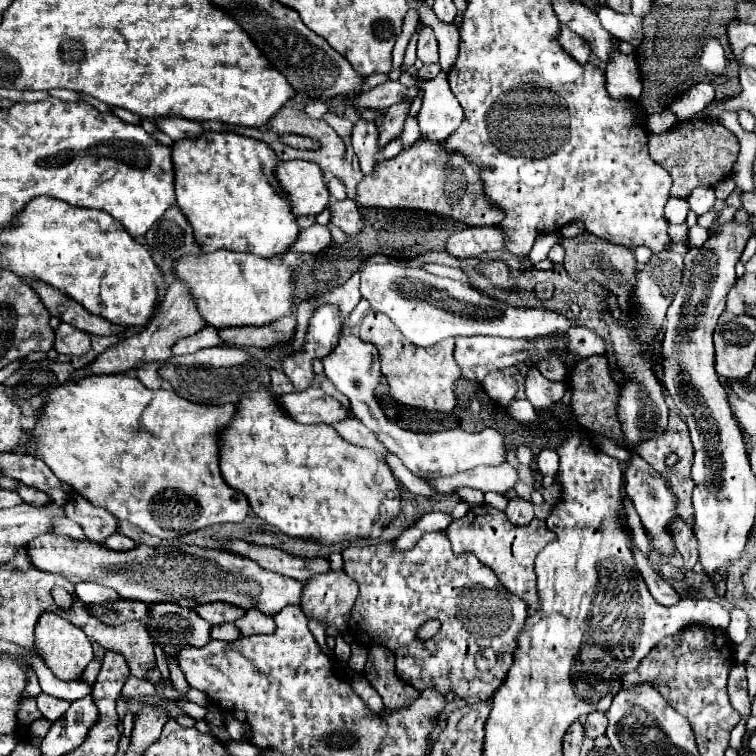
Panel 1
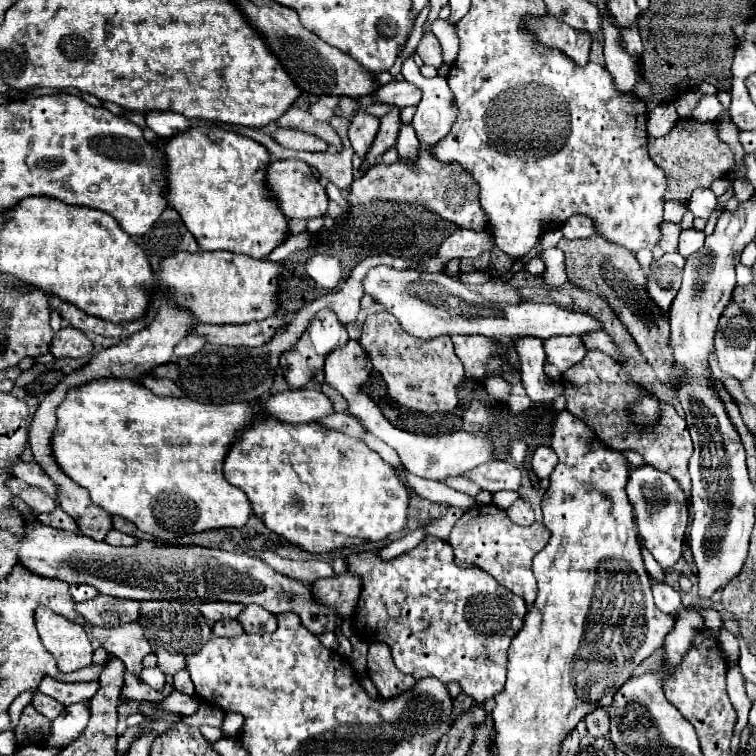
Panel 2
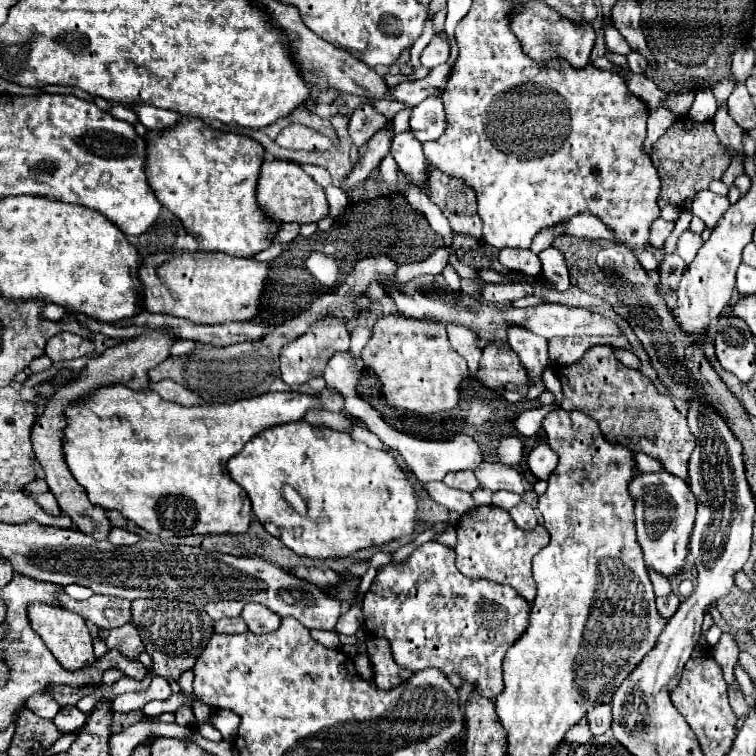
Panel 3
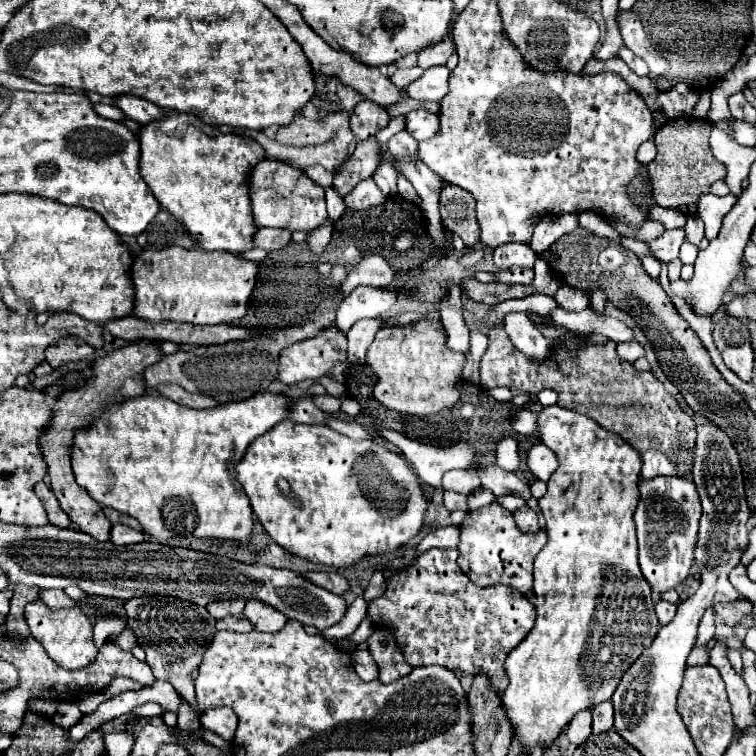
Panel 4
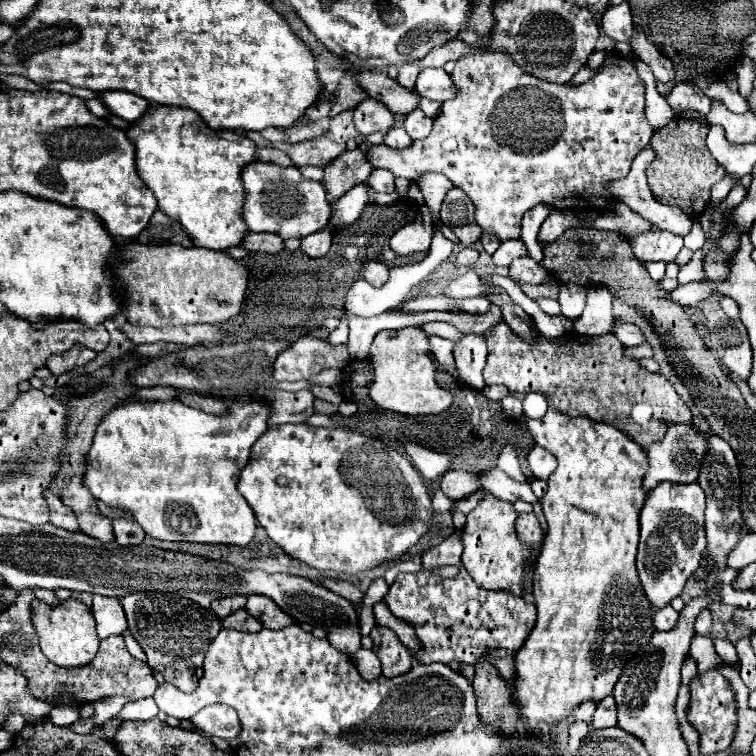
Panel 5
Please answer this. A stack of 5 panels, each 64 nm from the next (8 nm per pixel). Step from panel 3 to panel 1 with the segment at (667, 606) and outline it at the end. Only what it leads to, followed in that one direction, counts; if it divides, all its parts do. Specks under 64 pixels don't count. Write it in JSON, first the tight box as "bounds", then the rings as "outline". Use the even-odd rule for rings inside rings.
{"bounds":[632,546,680,606],"outline":[[[632,546],[632,550],[634,550],[634,558],[636,558],[636,564],[638,564],[638,570],[640,570],[642,578],[646,580],[646,586],[648,586],[650,594],[654,596],[654,600],[656,600],[658,604],[662,604],[662,606],[678,604],[678,602],[680,602],[678,592],[676,592],[662,576],[658,576],[658,574],[650,568],[646,556],[644,556],[636,546]]]}

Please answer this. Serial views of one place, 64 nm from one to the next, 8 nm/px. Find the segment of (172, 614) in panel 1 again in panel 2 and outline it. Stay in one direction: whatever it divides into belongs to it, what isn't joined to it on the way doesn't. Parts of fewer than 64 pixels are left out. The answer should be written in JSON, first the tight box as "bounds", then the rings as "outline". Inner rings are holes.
{"bounds":[140,600,210,674],"outline":[[[144,600],[140,602],[140,626],[144,628],[146,640],[152,644],[152,652],[158,656],[158,668],[162,674],[174,674],[186,668],[186,656],[198,652],[210,640],[210,624],[200,616],[196,604]]]}

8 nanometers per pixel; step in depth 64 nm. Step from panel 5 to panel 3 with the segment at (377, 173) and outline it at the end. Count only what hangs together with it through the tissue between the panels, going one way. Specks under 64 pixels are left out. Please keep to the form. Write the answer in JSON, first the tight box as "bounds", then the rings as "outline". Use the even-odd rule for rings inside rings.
{"bounds":[380,154,398,190],"outline":[[[390,154],[382,160],[380,170],[382,170],[382,174],[384,174],[384,182],[388,184],[388,188],[390,188],[390,190],[396,190],[396,182],[398,182],[398,168],[396,168],[396,162],[394,162],[394,158],[392,158]]]}

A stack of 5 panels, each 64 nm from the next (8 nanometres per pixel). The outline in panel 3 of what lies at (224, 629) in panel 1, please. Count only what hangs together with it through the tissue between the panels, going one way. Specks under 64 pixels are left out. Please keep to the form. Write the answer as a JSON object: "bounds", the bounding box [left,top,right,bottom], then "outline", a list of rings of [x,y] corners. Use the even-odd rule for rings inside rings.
{"bounds":[214,616,248,634],"outline":[[[238,616],[238,618],[220,618],[216,624],[214,624],[214,630],[218,634],[240,634],[244,630],[248,630],[248,626],[244,624],[244,620]]]}

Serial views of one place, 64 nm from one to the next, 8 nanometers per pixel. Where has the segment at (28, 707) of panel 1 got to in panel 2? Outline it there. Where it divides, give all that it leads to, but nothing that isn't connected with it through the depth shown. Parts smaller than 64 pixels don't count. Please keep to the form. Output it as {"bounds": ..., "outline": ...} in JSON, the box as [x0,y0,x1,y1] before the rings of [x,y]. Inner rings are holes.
{"bounds":[14,708,52,748],"outline":[[[24,708],[22,716],[20,716],[20,724],[14,730],[18,748],[38,744],[40,738],[48,736],[50,726],[52,726],[52,722],[44,720],[44,716],[40,716],[34,708]]]}

